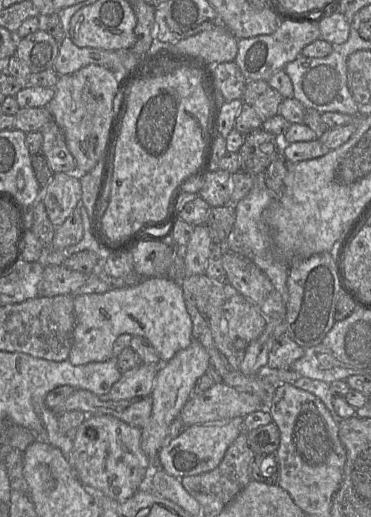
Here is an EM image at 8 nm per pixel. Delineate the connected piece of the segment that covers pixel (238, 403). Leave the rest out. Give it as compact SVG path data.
M216 382L206 391L193 394L183 406L179 418L188 427L245 417L260 409L262 403L257 395Z

